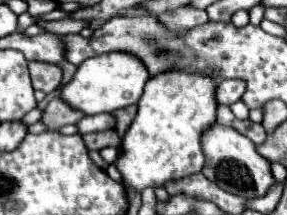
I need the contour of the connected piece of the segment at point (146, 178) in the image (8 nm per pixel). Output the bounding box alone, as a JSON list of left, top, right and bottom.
[116,71,216,191]

